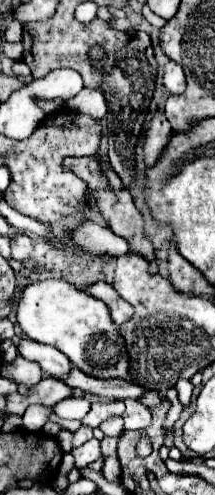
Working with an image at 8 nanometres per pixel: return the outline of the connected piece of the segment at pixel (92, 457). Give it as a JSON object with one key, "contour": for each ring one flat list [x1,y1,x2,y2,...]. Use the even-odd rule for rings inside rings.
{"contour":[[89,440,89,442,85,442,83,446,79,446,79,448,75,448,75,450,71,450,71,454,77,458,77,466,79,468,85,468,85,466,89,466,91,462,95,462,99,456,101,456,101,450,99,450,99,440]]}

